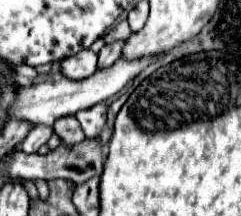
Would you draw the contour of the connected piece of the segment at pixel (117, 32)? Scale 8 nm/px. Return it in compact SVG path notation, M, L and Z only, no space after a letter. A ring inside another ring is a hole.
M122 20L122 22L118 22L110 32L106 32L104 42L106 42L106 44L112 44L112 42L116 42L116 40L126 40L130 34L132 34L132 32L130 32L128 22Z

